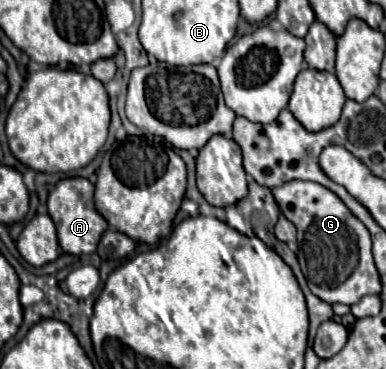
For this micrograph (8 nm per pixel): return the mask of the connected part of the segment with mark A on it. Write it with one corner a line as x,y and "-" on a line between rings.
83,177
59,181
47,199
49,217
57,227
57,237
63,253
69,255
89,255
97,249
101,235
107,229
107,221
93,207
93,185

